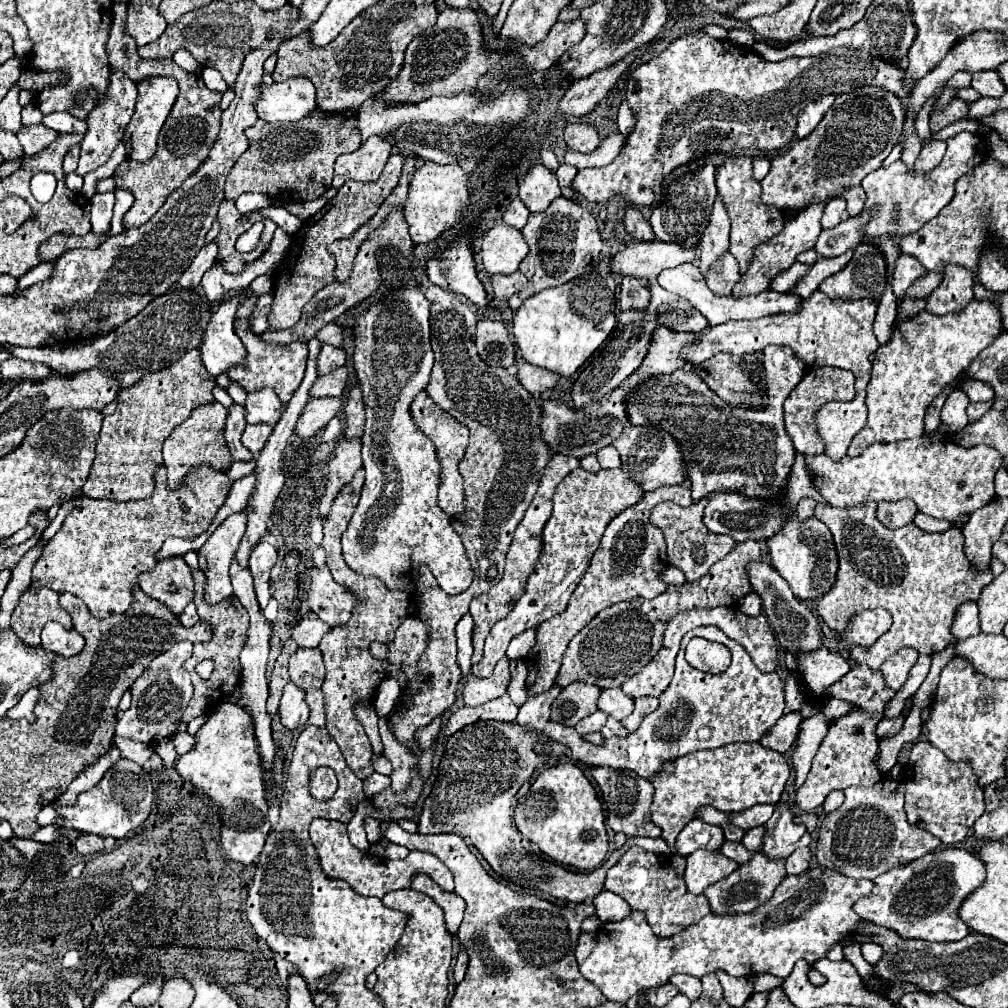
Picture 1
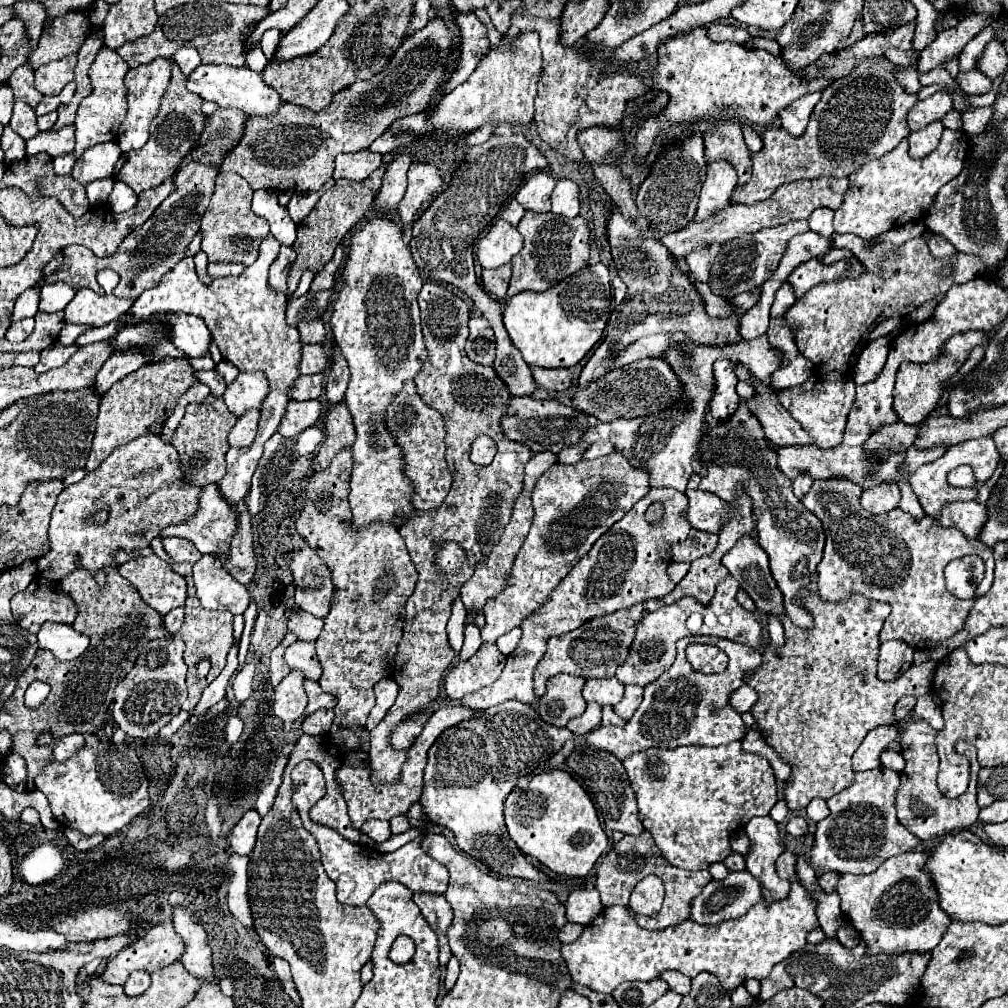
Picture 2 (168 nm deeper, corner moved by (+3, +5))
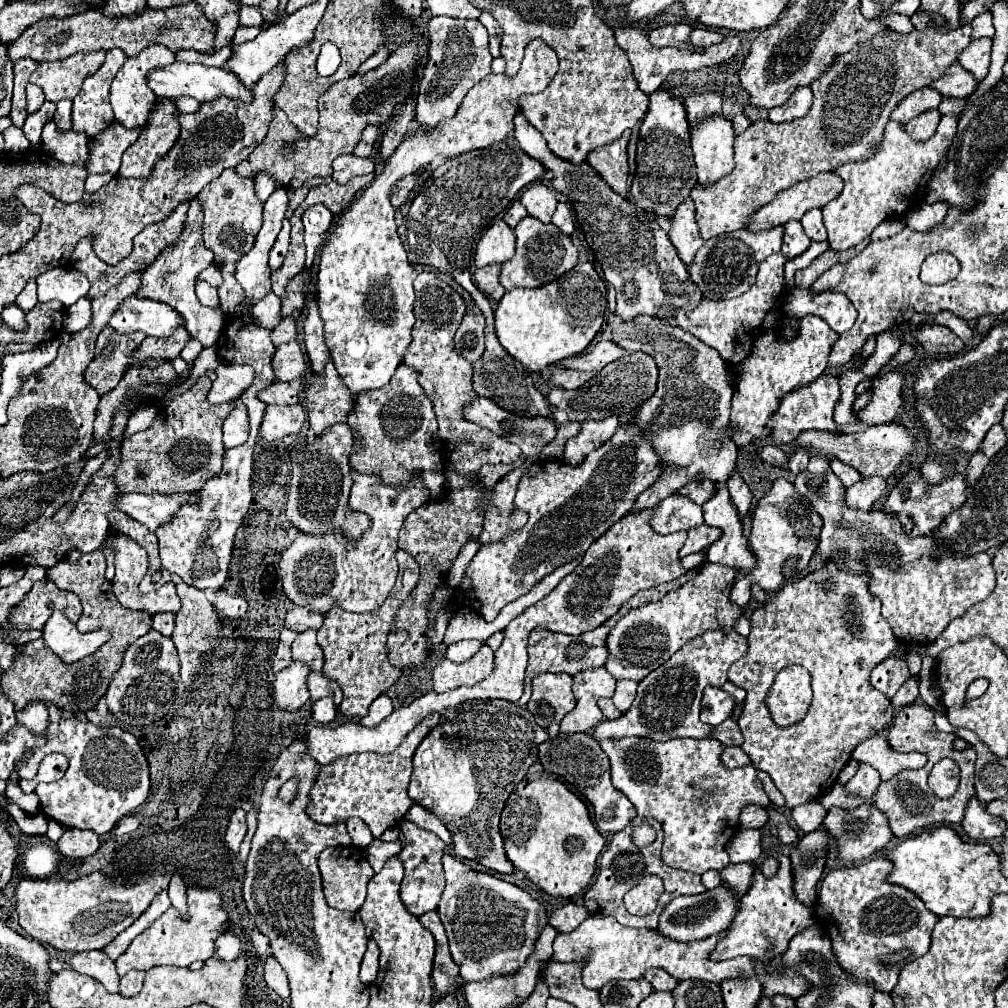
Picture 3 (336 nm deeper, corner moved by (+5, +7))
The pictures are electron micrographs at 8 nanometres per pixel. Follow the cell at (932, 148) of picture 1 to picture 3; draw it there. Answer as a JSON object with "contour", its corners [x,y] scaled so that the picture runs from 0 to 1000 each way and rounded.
{"contour":[[[926,108],[926,110],[920,110],[920,112],[908,116],[908,120],[902,120],[898,124],[898,128],[900,128],[900,132],[902,132],[902,136],[906,140],[920,140],[920,138],[924,138],[928,134],[932,118],[934,118],[932,110]]]}

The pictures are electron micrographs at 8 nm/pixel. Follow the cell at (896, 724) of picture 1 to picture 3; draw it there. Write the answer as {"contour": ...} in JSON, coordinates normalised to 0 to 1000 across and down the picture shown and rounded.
{"contour":[[[904,672],[904,674],[900,674],[900,678],[896,678],[896,680],[892,682],[892,686],[888,688],[888,691],[886,691],[886,701],[888,701],[888,703],[902,701],[902,699],[906,699],[906,697],[910,695],[910,691],[912,691],[910,674]]]}

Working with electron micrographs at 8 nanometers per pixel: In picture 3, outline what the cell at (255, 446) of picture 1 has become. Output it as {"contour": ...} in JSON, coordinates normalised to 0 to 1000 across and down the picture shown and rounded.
{"contour":[[[235,400],[229,412],[221,420],[221,439],[223,445],[237,443],[245,438],[247,432],[247,414],[245,414],[245,404],[241,400]]]}

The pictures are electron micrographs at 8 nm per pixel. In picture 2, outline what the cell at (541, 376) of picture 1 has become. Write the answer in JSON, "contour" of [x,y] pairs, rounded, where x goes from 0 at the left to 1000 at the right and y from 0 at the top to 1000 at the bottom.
{"contour":[[[527,364],[529,376],[537,386],[543,388],[563,388],[568,380],[564,366],[537,366],[537,364]]]}

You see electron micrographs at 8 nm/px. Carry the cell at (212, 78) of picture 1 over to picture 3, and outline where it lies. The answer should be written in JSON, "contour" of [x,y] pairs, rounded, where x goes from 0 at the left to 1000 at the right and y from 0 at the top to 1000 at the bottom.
{"contour":[[[170,63],[168,66],[150,70],[150,76],[146,80],[148,80],[148,84],[150,84],[150,88],[154,90],[156,96],[172,96],[174,98],[174,96],[188,94],[188,96],[203,102],[203,100],[211,100],[211,98],[217,98],[219,94],[223,94],[227,98],[237,98],[237,100],[243,100],[243,102],[251,100],[249,86],[241,84],[233,72],[229,72],[227,68],[221,68],[221,66]]]}

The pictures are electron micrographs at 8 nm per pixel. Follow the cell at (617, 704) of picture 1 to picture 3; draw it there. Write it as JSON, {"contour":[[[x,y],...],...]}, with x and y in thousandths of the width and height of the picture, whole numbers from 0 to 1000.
{"contour":[[[600,662],[576,666],[568,672],[568,689],[572,693],[576,693],[580,689],[586,689],[590,693],[608,691],[610,680],[612,680],[612,676],[604,670],[604,666]]]}

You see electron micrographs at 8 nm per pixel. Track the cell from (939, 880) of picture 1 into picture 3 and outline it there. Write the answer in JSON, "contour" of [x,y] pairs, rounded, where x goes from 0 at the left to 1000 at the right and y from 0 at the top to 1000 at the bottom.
{"contour":[[[880,850],[828,862],[816,872],[809,896],[809,908],[822,926],[836,961],[852,973],[866,973],[866,977],[878,985],[890,977],[892,959],[874,957],[874,947],[902,943],[904,953],[916,949],[924,939],[924,926],[932,912],[928,906],[920,904],[918,896],[906,884],[880,874],[884,862],[886,858]]]}

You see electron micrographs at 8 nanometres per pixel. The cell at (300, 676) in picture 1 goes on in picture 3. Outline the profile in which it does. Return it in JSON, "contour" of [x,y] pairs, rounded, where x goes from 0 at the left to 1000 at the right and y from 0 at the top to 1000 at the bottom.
{"contour":[[[313,626],[299,628],[291,636],[289,646],[291,646],[291,656],[303,658],[309,666],[318,666],[318,662],[320,662],[320,646],[316,644],[316,640],[313,636]]]}

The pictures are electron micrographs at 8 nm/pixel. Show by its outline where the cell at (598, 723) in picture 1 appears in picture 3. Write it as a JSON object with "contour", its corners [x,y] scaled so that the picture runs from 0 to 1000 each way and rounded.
{"contour":[[[574,693],[572,701],[563,707],[557,715],[557,727],[574,727],[588,723],[598,713],[596,703],[592,701],[592,693]]]}

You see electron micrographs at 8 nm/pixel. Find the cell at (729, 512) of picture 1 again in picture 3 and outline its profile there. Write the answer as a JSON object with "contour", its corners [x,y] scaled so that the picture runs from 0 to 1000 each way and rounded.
{"contour":[[[666,491],[662,495],[658,495],[652,505],[650,505],[650,513],[646,515],[646,521],[652,529],[670,529],[670,527],[684,527],[691,521],[697,521],[697,503],[691,501],[688,495],[684,495],[682,491]]]}

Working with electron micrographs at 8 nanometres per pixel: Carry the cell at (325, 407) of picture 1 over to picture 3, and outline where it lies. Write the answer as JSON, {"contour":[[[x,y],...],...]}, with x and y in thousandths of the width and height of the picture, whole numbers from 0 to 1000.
{"contour":[[[267,402],[259,420],[259,434],[265,438],[281,436],[289,430],[297,430],[303,420],[303,404],[295,402]]]}

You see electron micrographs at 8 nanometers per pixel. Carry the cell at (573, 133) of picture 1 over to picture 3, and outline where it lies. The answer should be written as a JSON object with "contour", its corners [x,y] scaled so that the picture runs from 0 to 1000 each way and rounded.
{"contour":[[[624,130],[616,134],[616,138],[598,144],[594,148],[588,148],[582,154],[582,162],[600,178],[602,184],[616,195],[622,195],[622,174],[624,174],[624,164],[622,164],[622,140],[624,140]]]}

